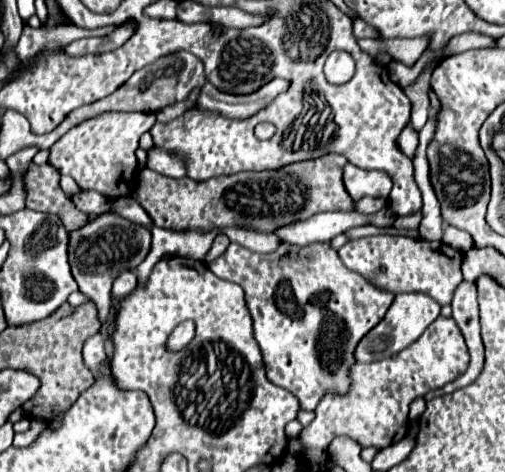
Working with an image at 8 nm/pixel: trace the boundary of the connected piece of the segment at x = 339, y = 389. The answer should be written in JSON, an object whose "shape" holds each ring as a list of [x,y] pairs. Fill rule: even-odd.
{"shape":[[[231,243],[223,255],[209,263],[209,269],[231,283],[237,283],[245,291],[245,305],[253,319],[253,333],[261,347],[267,377],[271,383],[291,391],[303,411],[313,411],[327,393],[345,395],[351,387],[349,369],[355,365],[355,347],[387,313],[395,299],[395,293],[379,289],[373,281],[361,273],[349,271],[331,243],[311,243],[305,247],[281,243],[273,253],[253,253],[239,243]]]}

